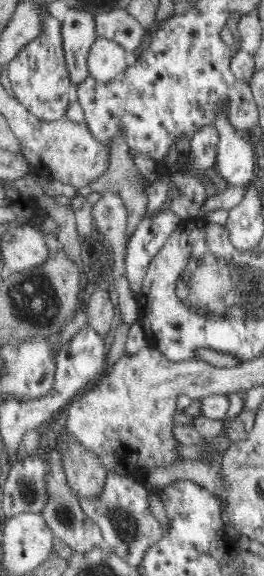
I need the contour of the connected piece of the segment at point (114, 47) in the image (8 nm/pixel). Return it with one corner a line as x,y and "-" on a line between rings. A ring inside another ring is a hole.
97,37
87,54
89,75
101,82
111,82
127,66
126,50
115,41

